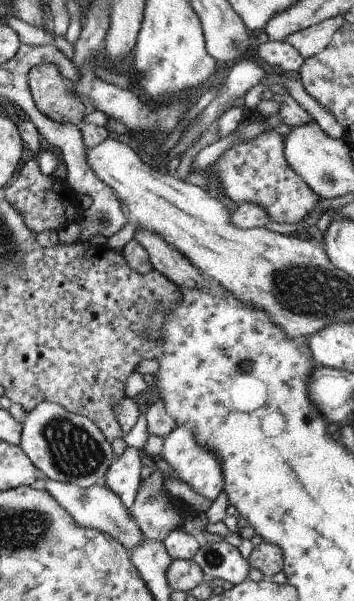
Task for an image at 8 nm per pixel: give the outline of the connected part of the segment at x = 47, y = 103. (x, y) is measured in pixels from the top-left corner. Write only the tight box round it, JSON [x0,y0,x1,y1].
[29,62,88,125]

